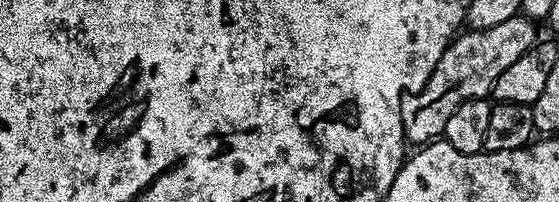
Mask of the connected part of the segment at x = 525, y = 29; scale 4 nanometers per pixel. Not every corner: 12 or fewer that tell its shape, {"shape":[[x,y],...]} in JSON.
{"shape":[[517,16],[457,33],[402,104],[405,139],[439,139],[538,41]]}

